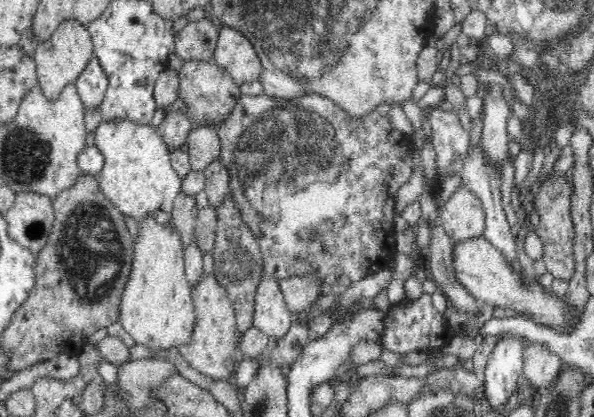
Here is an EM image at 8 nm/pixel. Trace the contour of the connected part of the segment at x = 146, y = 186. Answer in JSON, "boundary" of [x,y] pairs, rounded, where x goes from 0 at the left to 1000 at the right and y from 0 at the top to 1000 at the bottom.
{"boundary":[[[184,283],[170,288],[158,317],[158,348],[175,376],[173,400],[160,420],[170,460],[207,520],[224,520],[234,535],[244,513],[258,513],[268,532],[288,530],[306,427],[295,410],[286,386],[288,367],[261,305],[217,283]]]}

